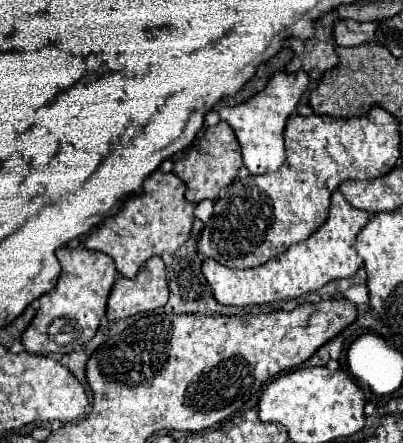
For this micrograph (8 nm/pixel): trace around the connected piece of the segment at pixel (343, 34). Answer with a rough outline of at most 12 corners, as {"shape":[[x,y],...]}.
{"shape":[[338,20],[334,42],[360,46],[372,40],[376,22]]}

